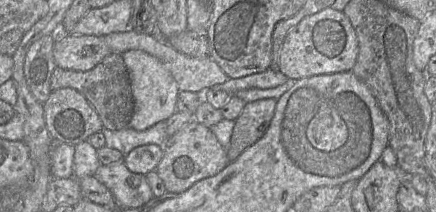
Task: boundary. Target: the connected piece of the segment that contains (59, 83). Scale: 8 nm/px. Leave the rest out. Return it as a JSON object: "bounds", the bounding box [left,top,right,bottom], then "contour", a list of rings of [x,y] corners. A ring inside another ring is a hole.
{"bounds":[50,53,134,129],"contour":[[[110,53],[93,69],[84,72],[56,67],[51,76],[50,88],[51,91],[73,88],[82,93],[100,116],[105,129],[129,128],[134,112],[134,98],[129,72],[122,54]]]}

